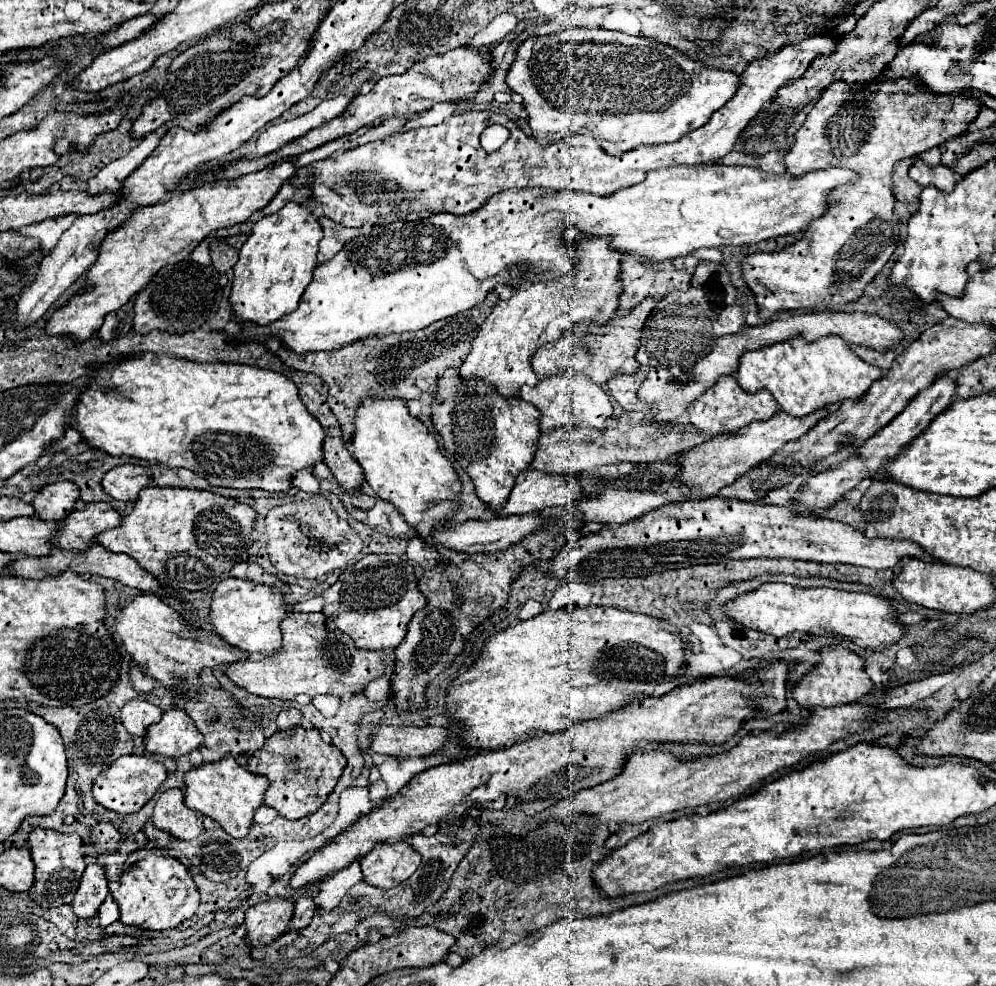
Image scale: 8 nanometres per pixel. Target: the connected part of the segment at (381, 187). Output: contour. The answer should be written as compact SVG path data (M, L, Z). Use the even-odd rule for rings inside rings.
M815 33L815 35L809 35L805 41L801 41L799 45L781 47L777 51L771 51L767 57L749 63L747 69L743 71L743 81L739 83L739 91L733 95L733 99L727 101L719 111L715 111L713 117L709 119L709 123L683 135L675 143L665 143L665 145L655 145L655 147L643 145L643 147L627 151L619 157L607 155L597 145L597 141L587 135L569 135L559 143L551 143L551 145L543 147L535 137L527 137L511 119L507 119L503 115L497 115L491 111L469 111L469 113L461 113L461 115L451 115L449 119L445 119L441 125L435 125L435 127L417 127L417 129L409 129L403 133L395 133L383 141L367 143L357 149L343 151L339 155L329 157L329 159L311 163L305 167L307 177L309 177L307 183L313 189L313 197L321 205L323 215L343 227L363 227L367 223L387 225L393 221L421 221L421 219L431 217L435 213L465 215L465 213L471 213L471 211L483 207L491 195L501 193L503 189L543 187L543 189L551 189L551 191L577 189L577 191L587 191L593 195L611 195L623 187L631 187L631 185L643 181L645 175L653 169L673 167L673 165L711 163L715 159L721 159L729 151L733 151L733 145L739 139L739 133L757 117L757 113L763 109L763 105L775 97L777 89L799 79L807 71L807 67L811 65L811 61L815 57L833 53L837 43L839 43L839 39L835 39L833 35ZM493 123L507 127L511 131L511 135L499 151L487 153L479 145L479 135L483 133L485 127L489 127Z

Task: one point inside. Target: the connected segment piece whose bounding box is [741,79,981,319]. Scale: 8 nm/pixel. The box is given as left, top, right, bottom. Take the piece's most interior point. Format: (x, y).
(868, 131)

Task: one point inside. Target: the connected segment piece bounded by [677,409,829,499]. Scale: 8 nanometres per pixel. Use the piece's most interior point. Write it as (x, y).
(715, 464)

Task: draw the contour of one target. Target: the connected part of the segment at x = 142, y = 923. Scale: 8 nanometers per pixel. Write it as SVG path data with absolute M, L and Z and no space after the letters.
M149 855L143 861L137 861L131 869L123 871L119 877L119 889L113 897L121 909L121 923L151 931L173 929L193 917L199 907L199 891L189 869L181 861L163 855Z

